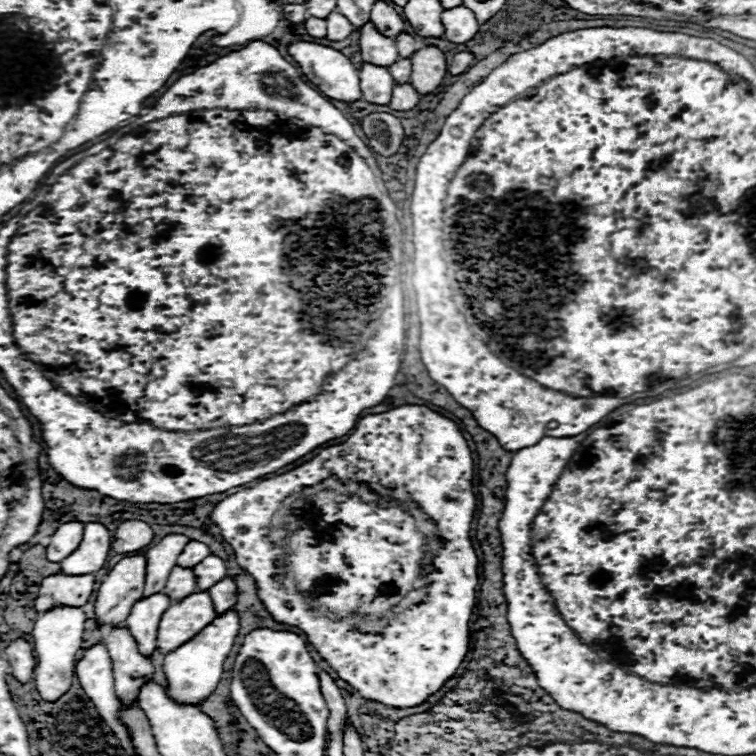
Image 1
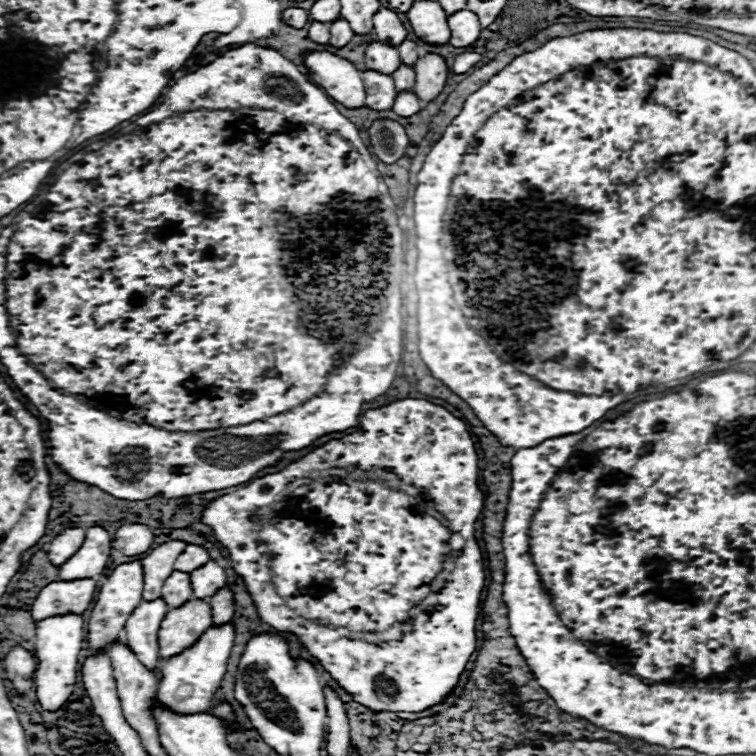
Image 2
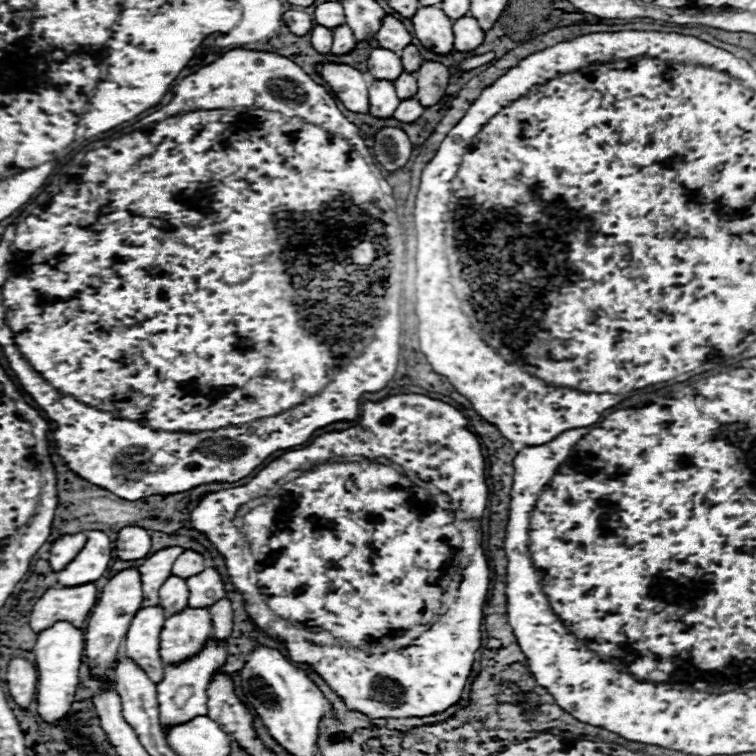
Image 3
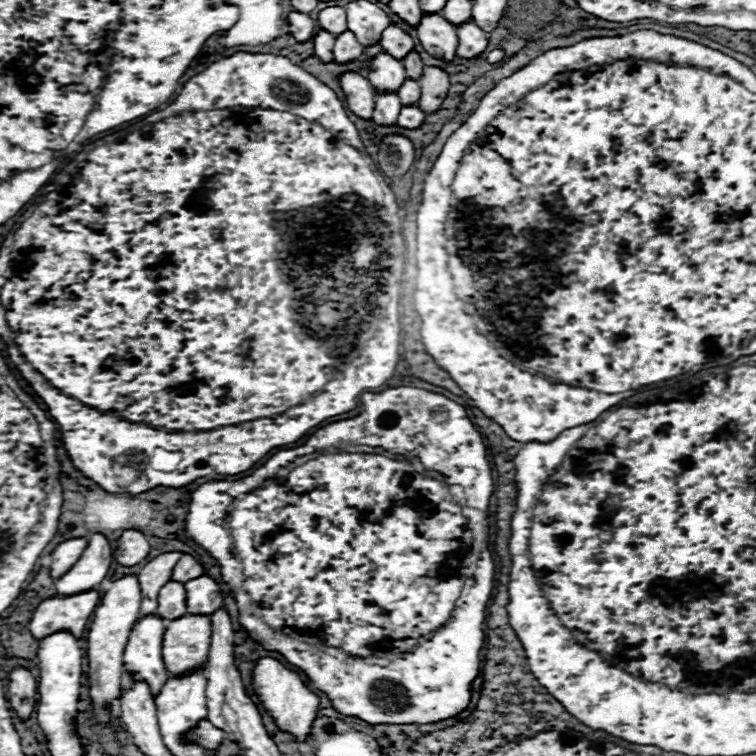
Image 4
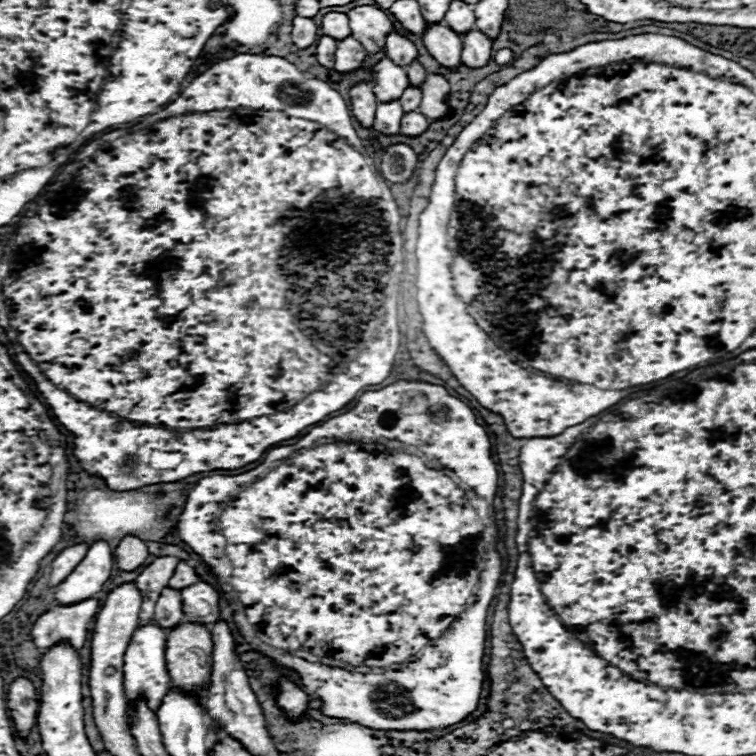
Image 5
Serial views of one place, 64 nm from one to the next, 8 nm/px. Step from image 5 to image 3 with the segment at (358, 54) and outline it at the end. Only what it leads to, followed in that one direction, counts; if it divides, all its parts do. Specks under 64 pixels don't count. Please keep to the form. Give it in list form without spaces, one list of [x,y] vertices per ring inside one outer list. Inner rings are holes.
[[[346,24],[336,28],[332,34],[334,34],[334,42],[332,42],[332,52],[334,54],[342,56],[342,54],[348,54],[356,48],[356,38],[354,38],[352,30]]]

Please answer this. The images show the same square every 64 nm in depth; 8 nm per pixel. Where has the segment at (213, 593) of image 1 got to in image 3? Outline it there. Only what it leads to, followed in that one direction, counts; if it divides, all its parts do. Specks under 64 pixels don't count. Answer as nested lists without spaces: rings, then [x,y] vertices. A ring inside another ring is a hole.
[[[228,598],[218,600],[212,608],[212,634],[216,640],[230,640],[232,634],[232,606]]]

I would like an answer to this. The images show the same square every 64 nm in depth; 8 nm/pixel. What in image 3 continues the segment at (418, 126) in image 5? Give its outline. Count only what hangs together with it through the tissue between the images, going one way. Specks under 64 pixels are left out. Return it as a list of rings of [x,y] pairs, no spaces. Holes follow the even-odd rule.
[[[406,100],[400,102],[400,106],[394,112],[394,118],[400,122],[414,122],[416,118],[420,118],[424,112],[424,106],[420,106],[416,100]]]

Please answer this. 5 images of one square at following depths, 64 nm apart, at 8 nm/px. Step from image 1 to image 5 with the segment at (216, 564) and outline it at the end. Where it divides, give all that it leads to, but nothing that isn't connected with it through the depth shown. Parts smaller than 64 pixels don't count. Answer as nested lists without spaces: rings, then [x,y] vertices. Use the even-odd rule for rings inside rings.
[[[198,582],[186,590],[182,590],[182,610],[186,622],[198,622],[208,628],[218,622],[218,592],[206,584]]]

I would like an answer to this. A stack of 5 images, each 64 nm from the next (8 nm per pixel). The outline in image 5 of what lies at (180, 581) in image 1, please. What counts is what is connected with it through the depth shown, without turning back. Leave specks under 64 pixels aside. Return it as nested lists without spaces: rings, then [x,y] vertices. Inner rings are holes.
[[[162,590],[158,602],[156,602],[156,614],[154,614],[154,622],[164,628],[164,630],[172,630],[174,626],[178,626],[184,620],[184,612],[182,612],[182,598],[178,590]]]

